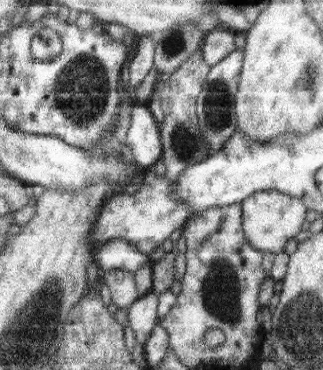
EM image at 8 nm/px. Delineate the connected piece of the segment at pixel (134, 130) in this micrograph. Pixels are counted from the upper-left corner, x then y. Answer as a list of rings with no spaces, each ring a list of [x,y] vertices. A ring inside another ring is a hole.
[[[142,102],[133,106],[132,122],[127,143],[132,148],[135,161],[142,167],[153,167],[166,155],[162,125],[149,105]]]

